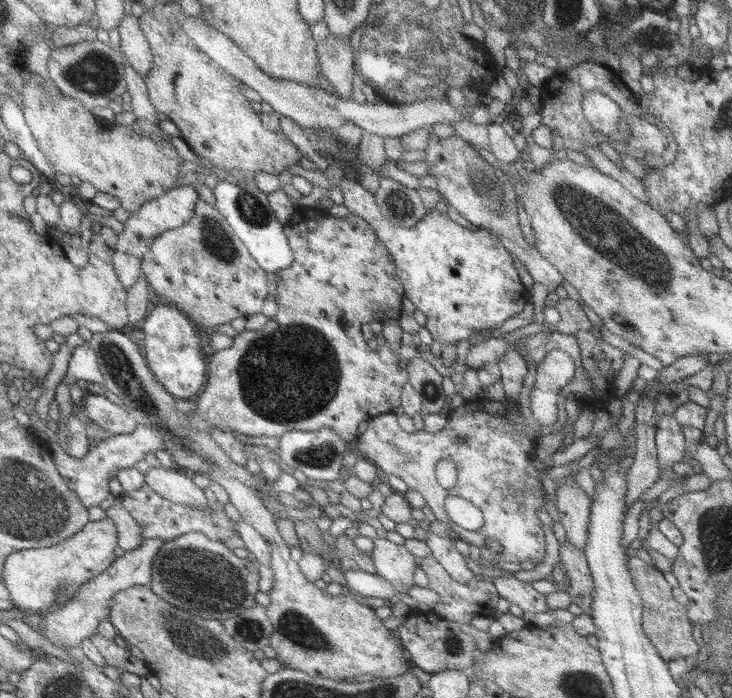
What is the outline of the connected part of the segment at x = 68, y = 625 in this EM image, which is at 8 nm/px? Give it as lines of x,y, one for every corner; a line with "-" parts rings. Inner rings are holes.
158,538
145,539
144,544
138,550
118,557
108,570
82,585
82,588
78,589
78,596
72,598
58,610
46,613
43,616
43,623
39,626
39,632
42,632
42,635
58,648
62,646
80,648
88,638
92,639
98,634
102,620
111,618
112,602
118,592
138,585
151,586
156,557
166,542

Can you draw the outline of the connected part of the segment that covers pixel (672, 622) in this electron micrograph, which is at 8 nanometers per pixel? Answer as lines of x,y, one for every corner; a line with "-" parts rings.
640,557
629,558
628,570
643,602
641,624
662,660
668,664
676,658
694,657
701,653
702,649
692,636
693,625
688,618
687,606
674,598
673,588
664,579
663,573
642,561

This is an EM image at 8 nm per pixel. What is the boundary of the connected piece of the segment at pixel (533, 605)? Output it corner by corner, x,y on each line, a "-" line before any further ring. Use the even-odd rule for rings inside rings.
492,577
500,597
508,603
519,606
528,612
550,613
546,598
540,594
531,583
525,583
516,577

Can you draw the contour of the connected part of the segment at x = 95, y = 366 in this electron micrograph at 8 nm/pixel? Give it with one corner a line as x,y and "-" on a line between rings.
90,342
74,349
69,363
68,381
74,383
104,382
104,372
100,368
100,356

